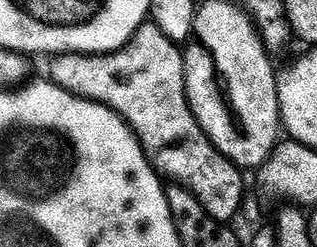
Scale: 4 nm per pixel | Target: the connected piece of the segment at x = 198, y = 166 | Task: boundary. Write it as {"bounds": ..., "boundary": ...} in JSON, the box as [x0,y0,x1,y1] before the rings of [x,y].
{"bounds":[50,22,245,224],"boundary":[[[144,22],[123,48],[114,50],[112,54],[60,54],[52,57],[50,62],[50,81],[79,98],[100,102],[119,115],[135,133],[135,139],[143,145],[143,151],[156,171],[166,179],[184,186],[207,209],[211,218],[220,224],[227,224],[234,214],[240,213],[245,201],[244,171],[229,161],[199,127],[185,93],[184,51],[176,42],[169,40],[169,36],[165,36],[165,32],[161,32],[161,28],[157,28],[154,22]]]}

